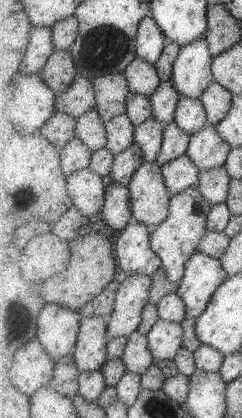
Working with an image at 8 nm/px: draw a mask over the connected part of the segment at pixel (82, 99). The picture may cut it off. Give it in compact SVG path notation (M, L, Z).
M78 76L64 95L57 97L57 110L79 118L97 108L97 96L93 81Z

